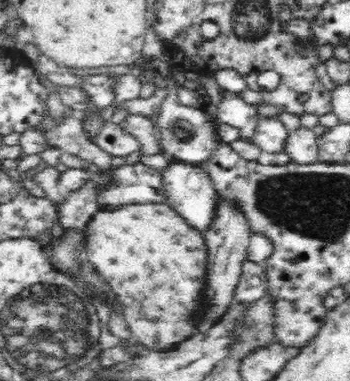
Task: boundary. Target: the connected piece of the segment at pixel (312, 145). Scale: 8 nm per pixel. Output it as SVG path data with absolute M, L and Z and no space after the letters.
M300 127L298 130L289 131L286 139L285 153L290 160L299 164L310 164L318 162L318 143L312 128Z

